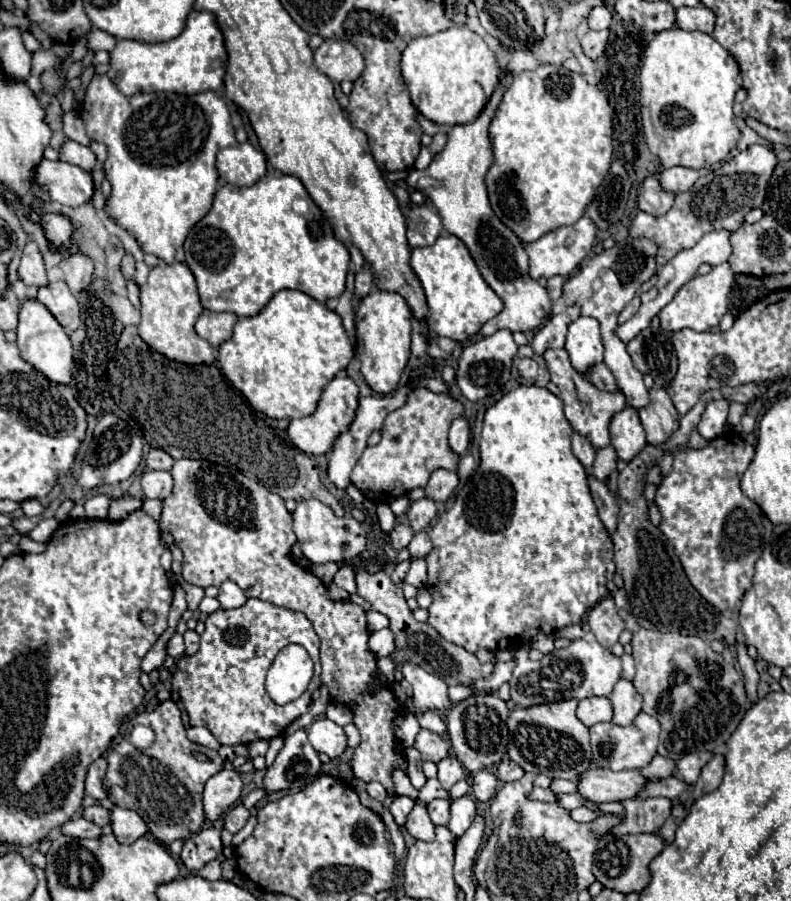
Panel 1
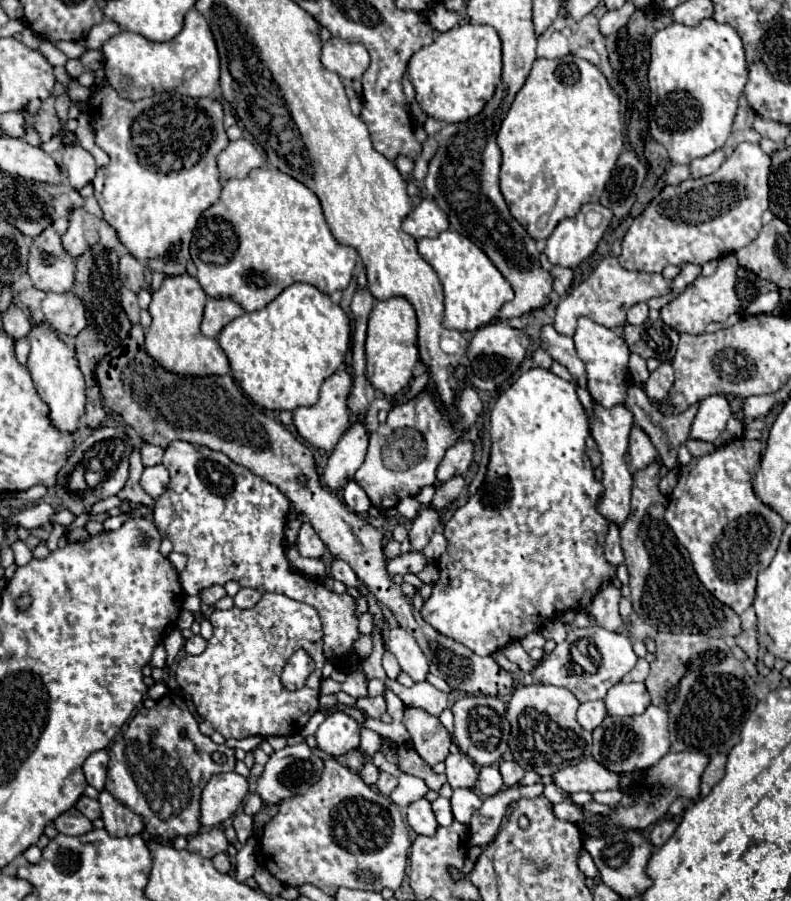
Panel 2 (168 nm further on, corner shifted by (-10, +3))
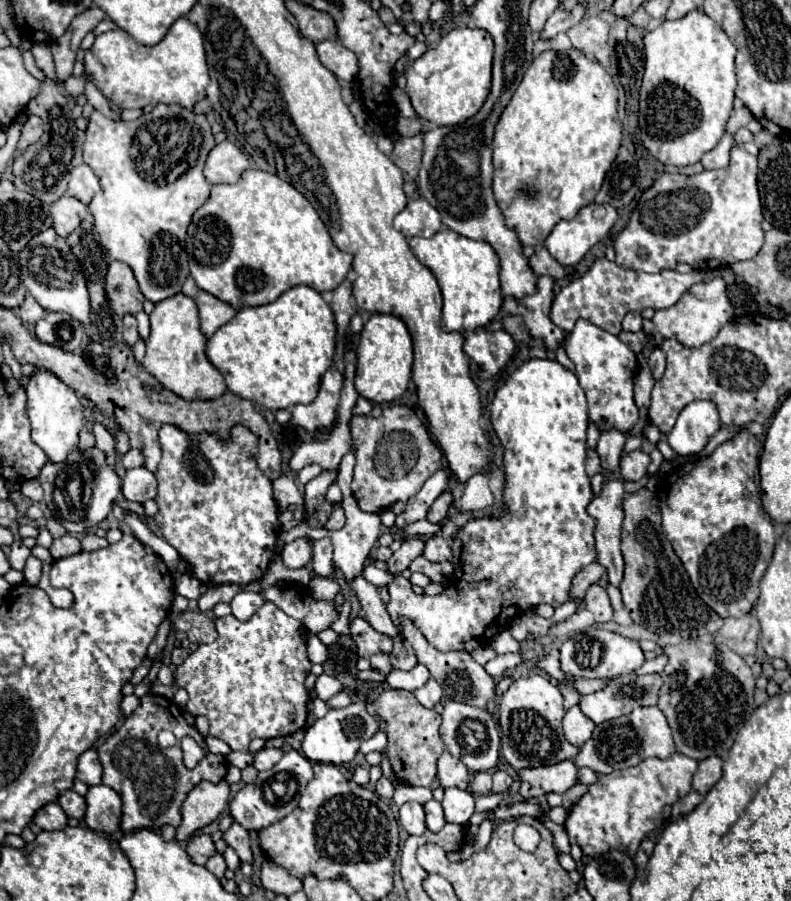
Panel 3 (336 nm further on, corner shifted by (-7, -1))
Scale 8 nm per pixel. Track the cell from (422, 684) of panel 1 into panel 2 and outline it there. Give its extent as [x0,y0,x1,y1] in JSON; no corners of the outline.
[387,627,429,681]

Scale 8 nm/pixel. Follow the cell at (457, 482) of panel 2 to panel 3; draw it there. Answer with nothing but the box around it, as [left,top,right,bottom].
[426,491,452,523]

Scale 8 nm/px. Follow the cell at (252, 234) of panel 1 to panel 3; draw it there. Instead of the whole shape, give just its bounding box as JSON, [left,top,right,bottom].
[186,169,352,309]

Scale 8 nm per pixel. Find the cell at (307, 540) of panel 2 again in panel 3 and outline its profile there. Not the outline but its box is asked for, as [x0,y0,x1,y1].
[280,537,312,569]

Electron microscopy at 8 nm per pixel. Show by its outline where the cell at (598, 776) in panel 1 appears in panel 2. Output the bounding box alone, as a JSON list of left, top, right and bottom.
[555,759,621,793]

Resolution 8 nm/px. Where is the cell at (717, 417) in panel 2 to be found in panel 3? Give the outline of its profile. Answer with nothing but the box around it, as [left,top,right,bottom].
[668,401,720,455]

